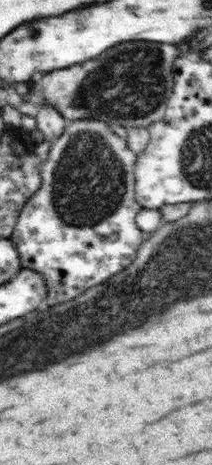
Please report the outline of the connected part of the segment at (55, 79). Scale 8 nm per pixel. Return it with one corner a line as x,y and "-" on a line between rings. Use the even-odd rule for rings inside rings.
149,41
125,42
110,47
94,59
43,72
41,79
27,81
28,89
21,97
39,108
46,105
54,109
67,121
97,118
127,129
148,128
155,122
164,121
166,103
173,87
172,61
171,45
-
157,61
161,63
161,70
155,67

